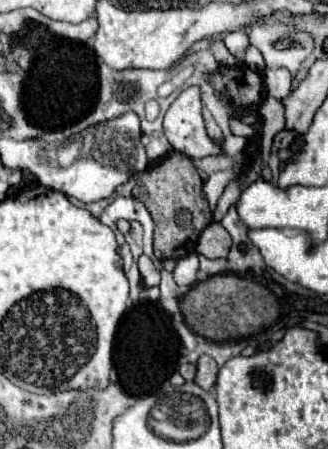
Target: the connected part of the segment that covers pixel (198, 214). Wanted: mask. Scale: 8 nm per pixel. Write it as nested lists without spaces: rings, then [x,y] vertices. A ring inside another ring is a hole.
[[[171,153],[161,163],[149,167],[147,171],[137,175],[137,185],[133,187],[133,197],[145,203],[153,221],[155,221],[155,257],[159,261],[165,259],[181,259],[195,251],[199,233],[211,223],[211,209],[207,197],[201,189],[203,181],[193,165],[193,161],[183,153]],[[179,209],[189,209],[193,213],[191,231],[175,231],[175,213]]]

